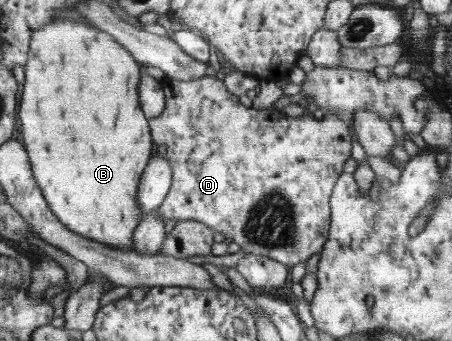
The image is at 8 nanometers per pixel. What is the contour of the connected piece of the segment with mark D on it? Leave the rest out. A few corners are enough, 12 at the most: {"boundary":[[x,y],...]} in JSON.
{"boundary":[[164,78],[149,119],[198,221],[290,269],[328,242],[348,123]]}

